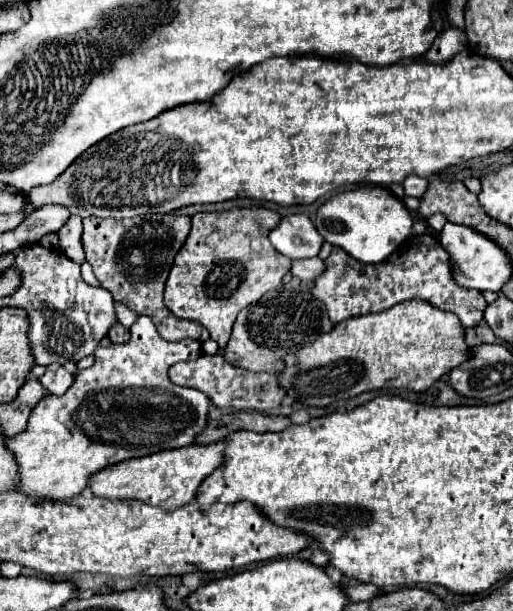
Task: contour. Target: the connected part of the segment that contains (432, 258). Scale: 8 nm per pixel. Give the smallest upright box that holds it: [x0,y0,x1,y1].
[311,233,487,329]

